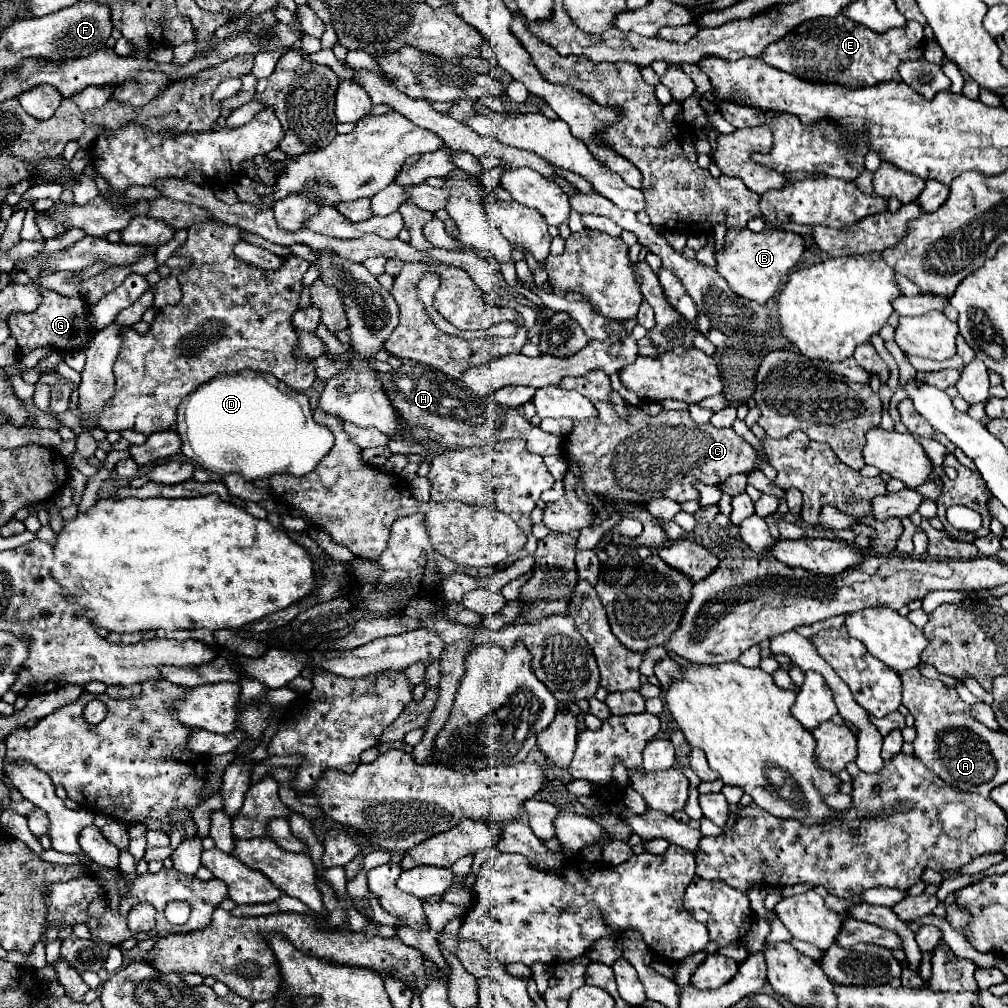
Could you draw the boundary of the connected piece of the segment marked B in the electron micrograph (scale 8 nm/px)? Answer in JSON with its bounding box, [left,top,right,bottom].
[716,228,806,304]

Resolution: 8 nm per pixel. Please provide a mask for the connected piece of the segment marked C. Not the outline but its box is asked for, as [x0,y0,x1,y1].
[560,370,756,504]

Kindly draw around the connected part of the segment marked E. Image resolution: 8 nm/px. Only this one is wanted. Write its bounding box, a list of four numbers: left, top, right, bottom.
[760,14,922,88]

